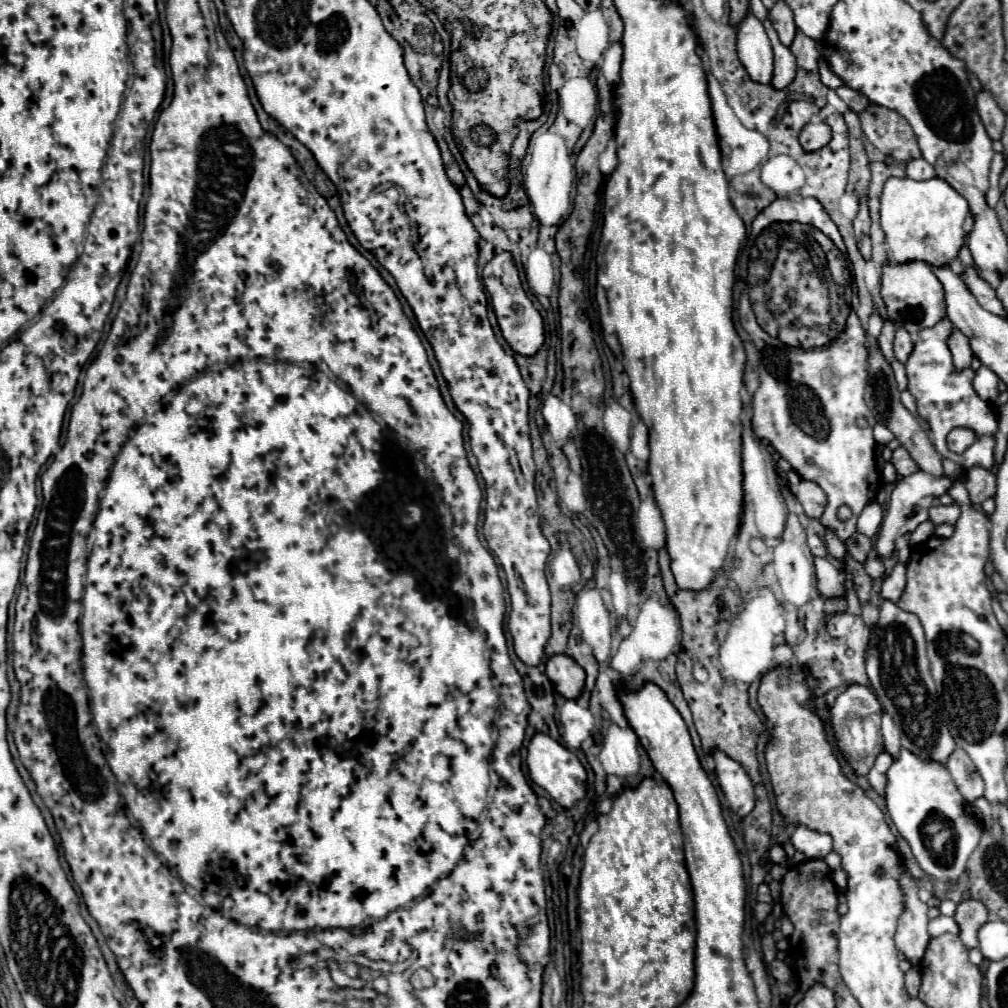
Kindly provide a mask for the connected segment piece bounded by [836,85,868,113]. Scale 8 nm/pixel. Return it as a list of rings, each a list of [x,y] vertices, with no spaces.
[[[846,85],[838,87],[836,93],[838,93],[840,99],[848,105],[848,109],[852,109],[852,111],[856,111],[856,113],[860,113],[860,111],[864,111],[864,109],[868,107],[868,99],[866,99],[864,95],[860,95],[858,91],[852,91],[852,89],[846,87]]]

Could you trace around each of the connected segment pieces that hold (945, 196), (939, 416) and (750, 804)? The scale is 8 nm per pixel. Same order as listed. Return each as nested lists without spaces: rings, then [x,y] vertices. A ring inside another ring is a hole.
[[[890,177],[882,191],[882,229],[890,247],[890,259],[894,263],[924,261],[932,267],[952,265],[960,247],[966,241],[962,229],[964,217],[970,213],[968,201],[958,195],[944,179],[914,181],[908,177]]]
[[[948,319],[936,323],[934,327],[922,329],[914,341],[914,351],[906,363],[906,373],[908,373],[908,391],[914,395],[918,403],[918,413],[920,417],[928,419],[930,431],[934,437],[934,445],[942,457],[952,459],[960,467],[968,469],[974,465],[990,467],[994,463],[994,433],[998,429],[998,419],[990,403],[982,401],[976,391],[972,389],[972,379],[974,371],[964,369],[956,371],[952,365],[952,355],[946,345],[946,339],[952,331],[952,323]],[[956,429],[972,429],[976,433],[976,441],[964,451],[964,453],[952,453],[946,445],[946,435]]]
[[[712,751],[712,757],[716,763],[716,777],[718,777],[720,789],[728,799],[730,809],[738,817],[746,817],[756,805],[752,779],[748,777],[746,769],[734,759],[728,759],[724,751]]]

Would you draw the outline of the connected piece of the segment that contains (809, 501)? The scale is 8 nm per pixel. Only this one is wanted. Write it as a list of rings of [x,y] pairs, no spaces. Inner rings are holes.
[[[802,479],[798,483],[798,487],[796,487],[796,497],[802,503],[802,507],[804,507],[804,511],[806,511],[808,517],[820,519],[820,515],[824,513],[826,503],[828,503],[828,499],[826,499],[824,491],[816,483]]]

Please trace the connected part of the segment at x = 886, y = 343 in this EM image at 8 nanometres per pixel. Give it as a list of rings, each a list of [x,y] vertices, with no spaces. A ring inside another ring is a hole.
[[[886,319],[884,321],[884,327],[882,327],[882,333],[878,335],[878,343],[880,343],[880,351],[884,353],[884,357],[888,359],[888,361],[892,361],[894,359],[894,353],[892,353],[892,341],[894,341],[894,331],[896,331],[896,325],[890,321],[890,319]]]

